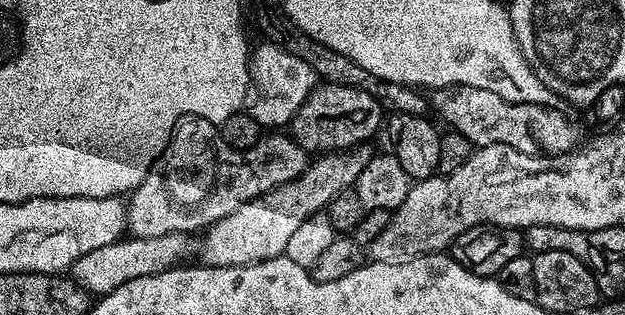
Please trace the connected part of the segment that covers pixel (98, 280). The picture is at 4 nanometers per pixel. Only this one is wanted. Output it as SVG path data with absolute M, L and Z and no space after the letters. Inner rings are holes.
M185 231L164 233L164 237L144 237L143 239L123 237L117 239L112 245L103 245L100 249L92 249L92 253L84 253L80 261L70 266L68 275L76 281L76 285L90 292L91 296L101 297L112 293L112 289L120 289L120 285L128 285L128 281L136 281L138 277L148 277L161 271L169 271L172 267L185 264L187 260L193 260L196 255L195 249L195 236Z

